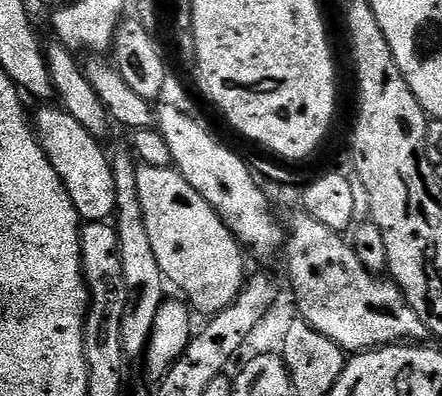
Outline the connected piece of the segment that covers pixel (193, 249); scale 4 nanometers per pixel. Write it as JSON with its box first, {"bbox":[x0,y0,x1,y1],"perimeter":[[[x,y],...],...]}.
{"bbox":[136,164,245,314],"perimeter":[[[140,164],[136,181],[146,235],[154,249],[154,258],[158,258],[158,266],[162,266],[165,281],[184,292],[183,299],[193,309],[201,308],[207,314],[215,314],[229,308],[244,289],[245,253],[240,241],[224,225],[224,219],[175,167]]]}

